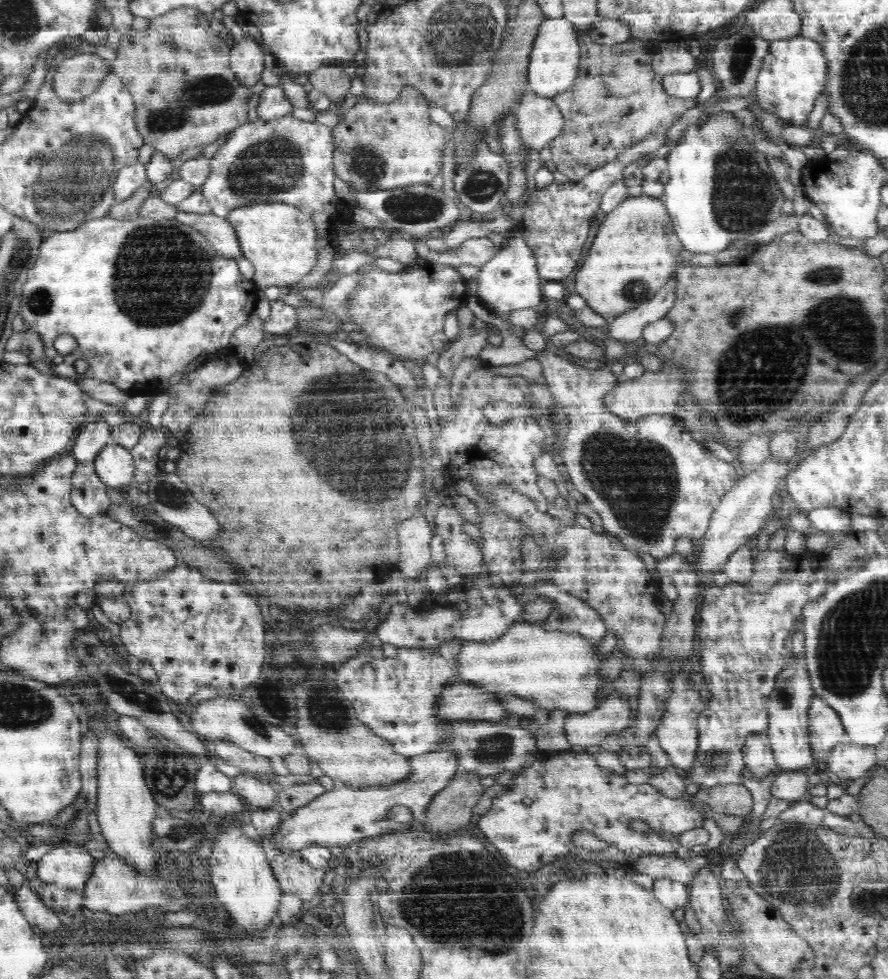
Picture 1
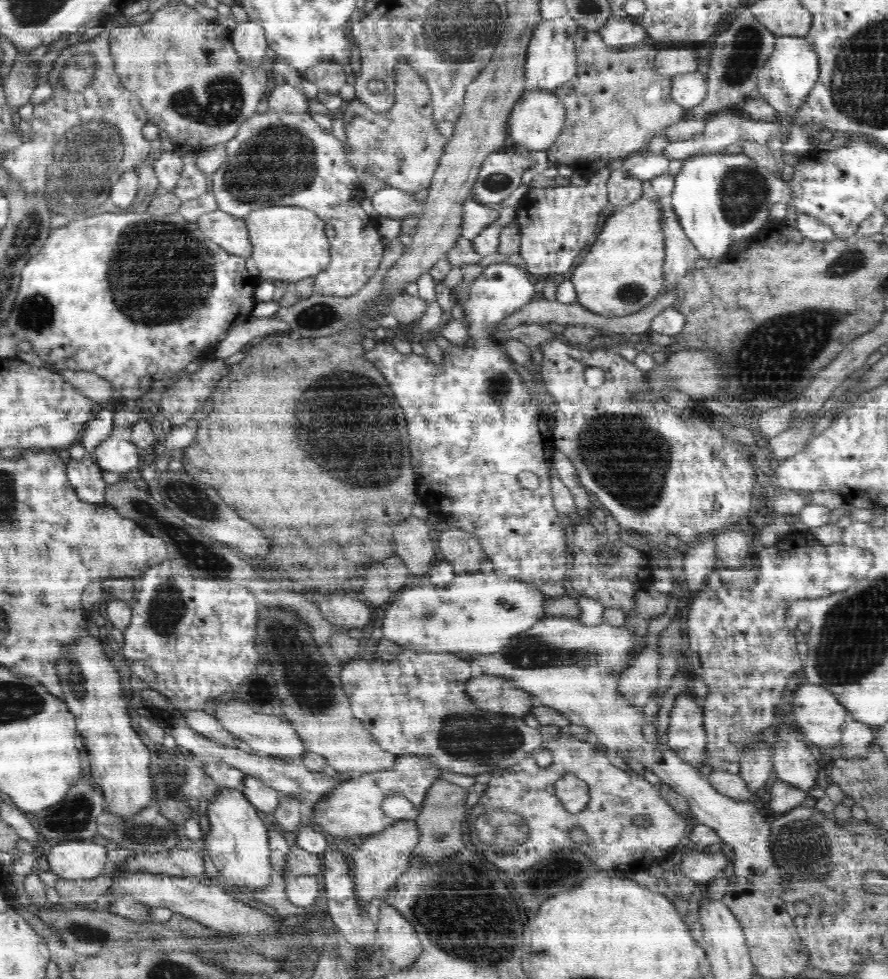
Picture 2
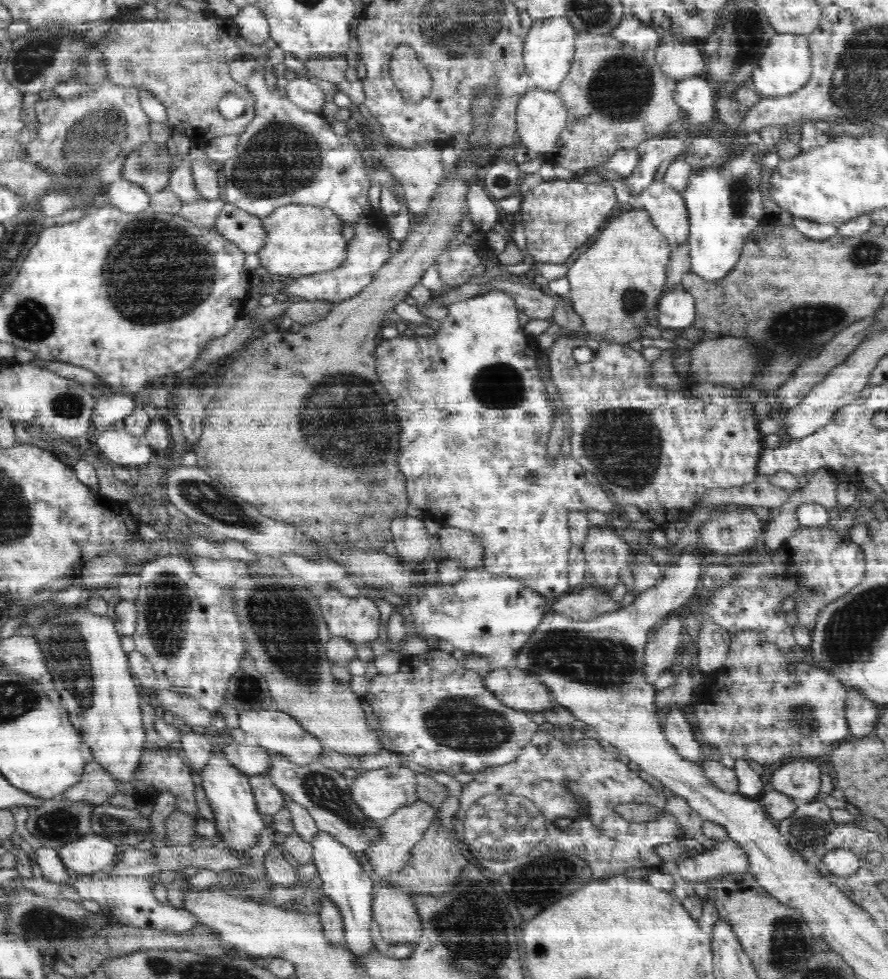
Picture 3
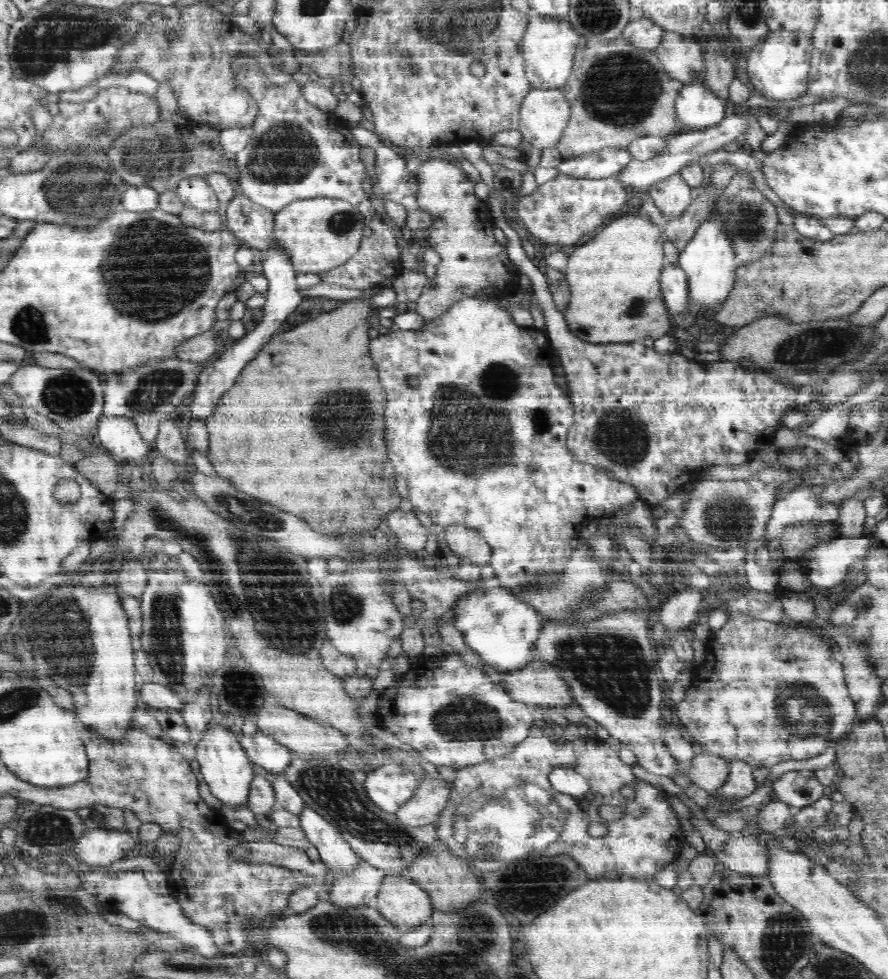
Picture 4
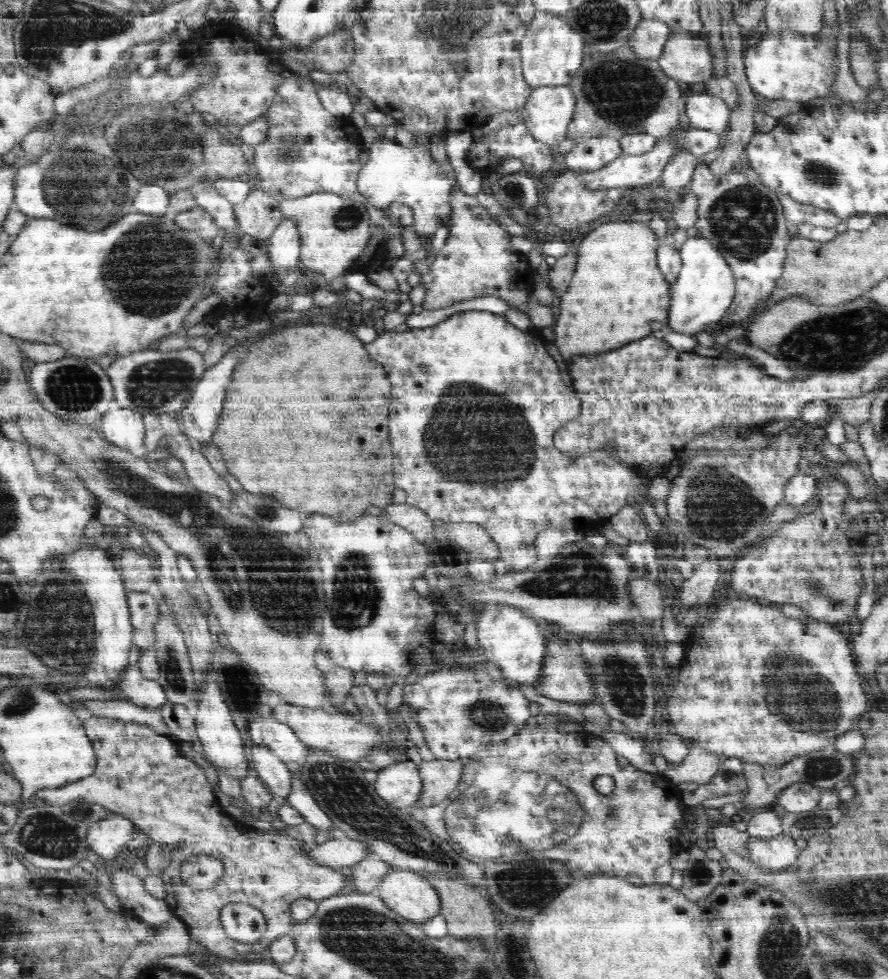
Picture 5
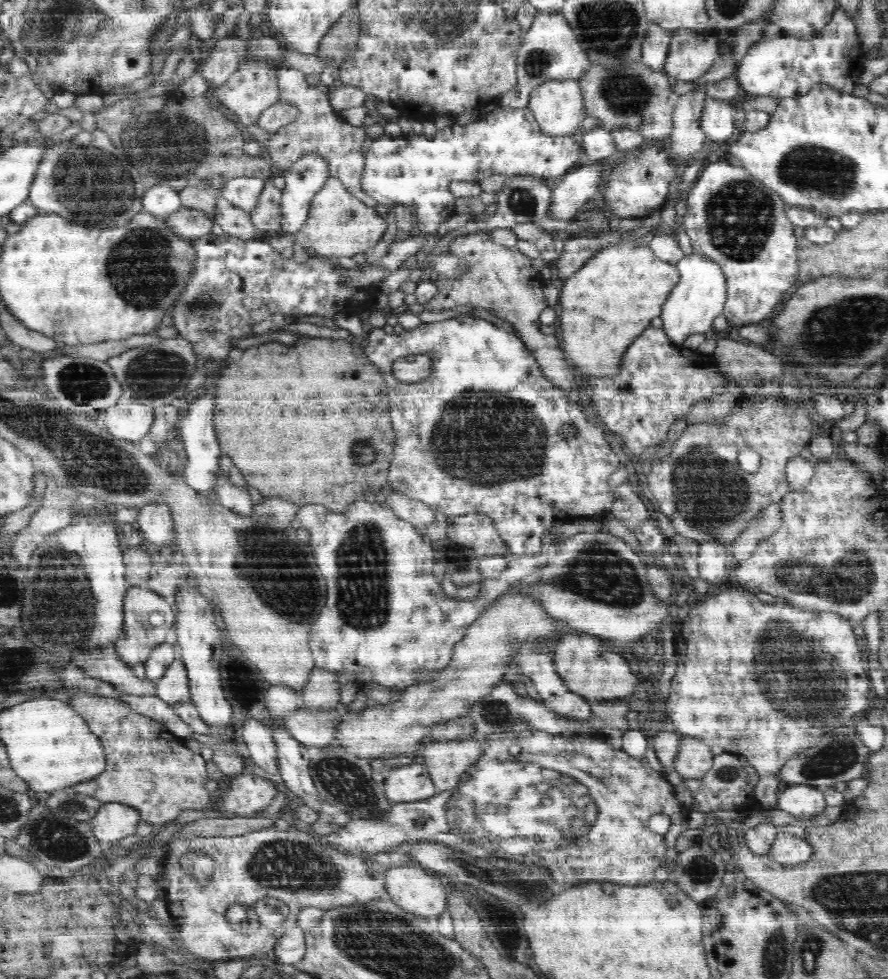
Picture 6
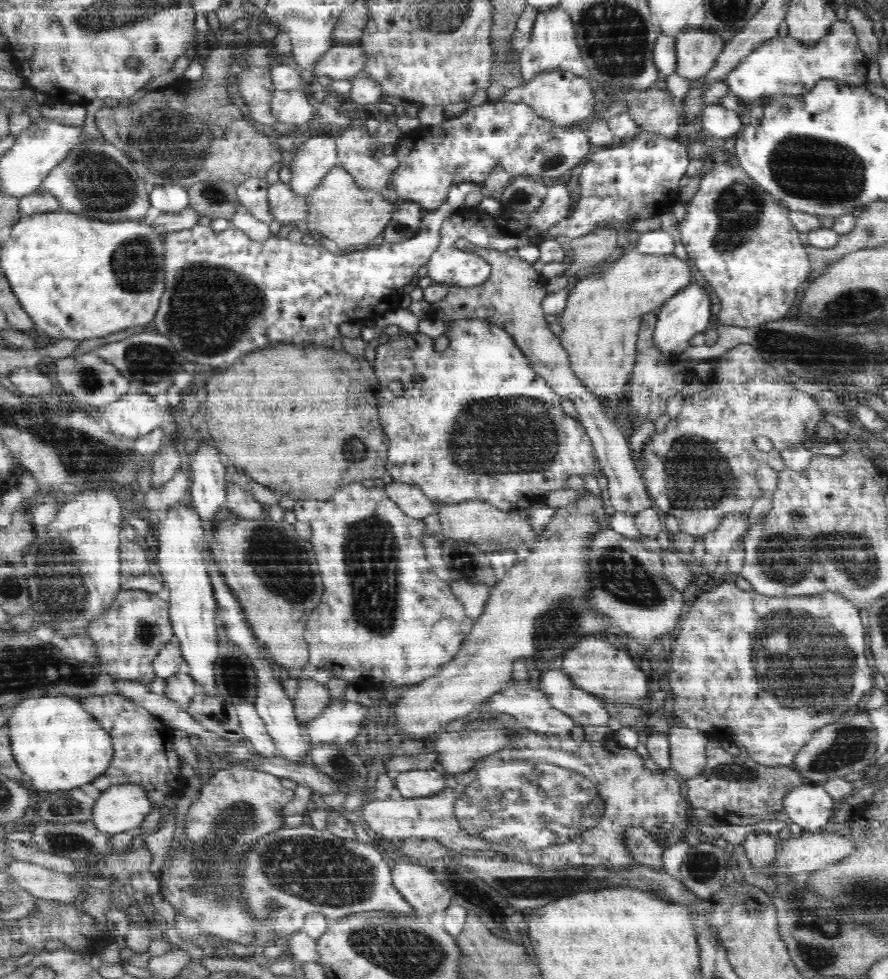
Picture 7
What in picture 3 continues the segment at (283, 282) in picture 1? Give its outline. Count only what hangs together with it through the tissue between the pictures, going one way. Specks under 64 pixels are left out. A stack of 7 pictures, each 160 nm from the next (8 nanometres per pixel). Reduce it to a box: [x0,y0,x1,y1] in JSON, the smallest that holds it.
[258,204,347,279]

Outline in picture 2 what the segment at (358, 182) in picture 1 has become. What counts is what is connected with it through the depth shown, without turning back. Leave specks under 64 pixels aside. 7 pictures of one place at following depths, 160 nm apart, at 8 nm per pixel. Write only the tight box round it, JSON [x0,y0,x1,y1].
[343,58,447,193]

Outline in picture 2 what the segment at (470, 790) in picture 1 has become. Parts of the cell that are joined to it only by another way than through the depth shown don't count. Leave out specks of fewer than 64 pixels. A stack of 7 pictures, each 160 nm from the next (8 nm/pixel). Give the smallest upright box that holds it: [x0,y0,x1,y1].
[414,779,471,863]

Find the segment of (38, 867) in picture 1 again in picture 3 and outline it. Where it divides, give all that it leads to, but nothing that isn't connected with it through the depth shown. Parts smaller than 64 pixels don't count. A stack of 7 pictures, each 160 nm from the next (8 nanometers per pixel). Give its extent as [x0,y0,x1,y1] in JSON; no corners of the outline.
[60,832,117,875]

